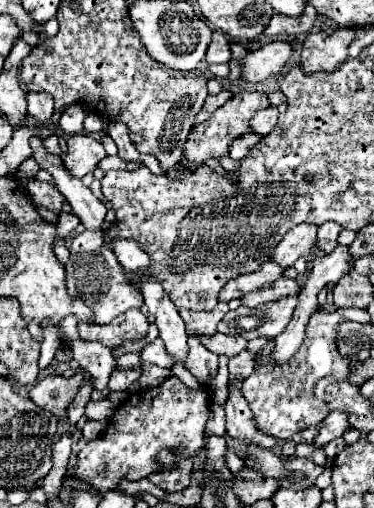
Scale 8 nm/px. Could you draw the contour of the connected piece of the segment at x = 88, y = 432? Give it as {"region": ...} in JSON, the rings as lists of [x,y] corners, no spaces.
{"region":[[[88,420],[88,422],[84,424],[84,428],[82,428],[82,434],[84,434],[86,440],[94,440],[94,438],[98,438],[104,430],[106,430],[106,424],[104,424],[104,422]]]}

